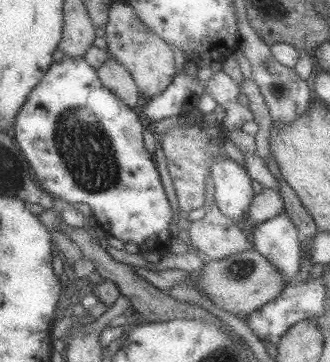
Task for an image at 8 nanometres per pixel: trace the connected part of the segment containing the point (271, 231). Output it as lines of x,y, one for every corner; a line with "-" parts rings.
285,209
248,232
252,249
265,257
288,283
295,282
302,260
301,244

